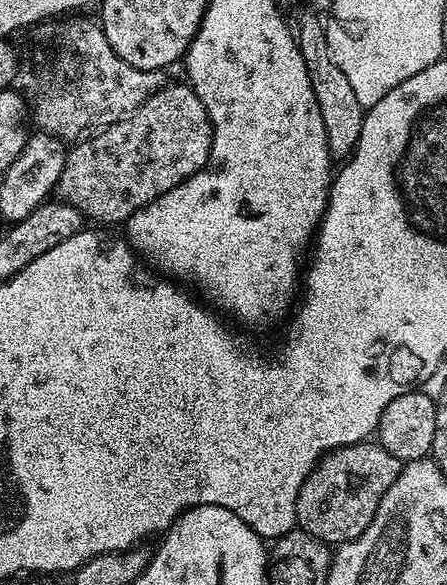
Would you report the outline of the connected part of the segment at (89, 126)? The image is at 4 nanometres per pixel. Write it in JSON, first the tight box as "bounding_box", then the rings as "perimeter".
{"bounding_box":[18,18,166,142],"perimeter":[[[53,18],[27,33],[28,49],[20,56],[18,88],[27,107],[30,120],[37,124],[45,136],[54,136],[61,142],[79,142],[108,128],[114,122],[124,119],[130,112],[136,112],[159,88],[166,83],[165,73],[160,70],[146,70],[130,66],[110,46],[103,28],[95,19],[72,20],[76,18]]]}

